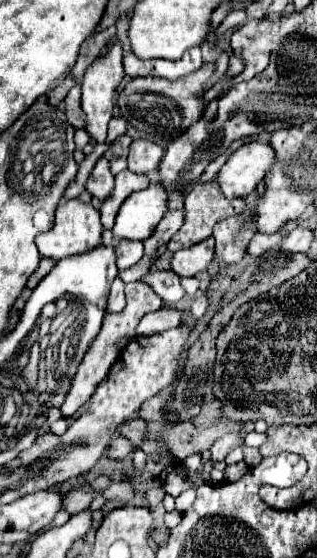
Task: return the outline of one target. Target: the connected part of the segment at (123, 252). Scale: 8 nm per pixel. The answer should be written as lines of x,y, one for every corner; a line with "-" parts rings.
141,241
119,243
119,247
117,247
117,267
119,269
133,267
141,257
143,257
143,243

